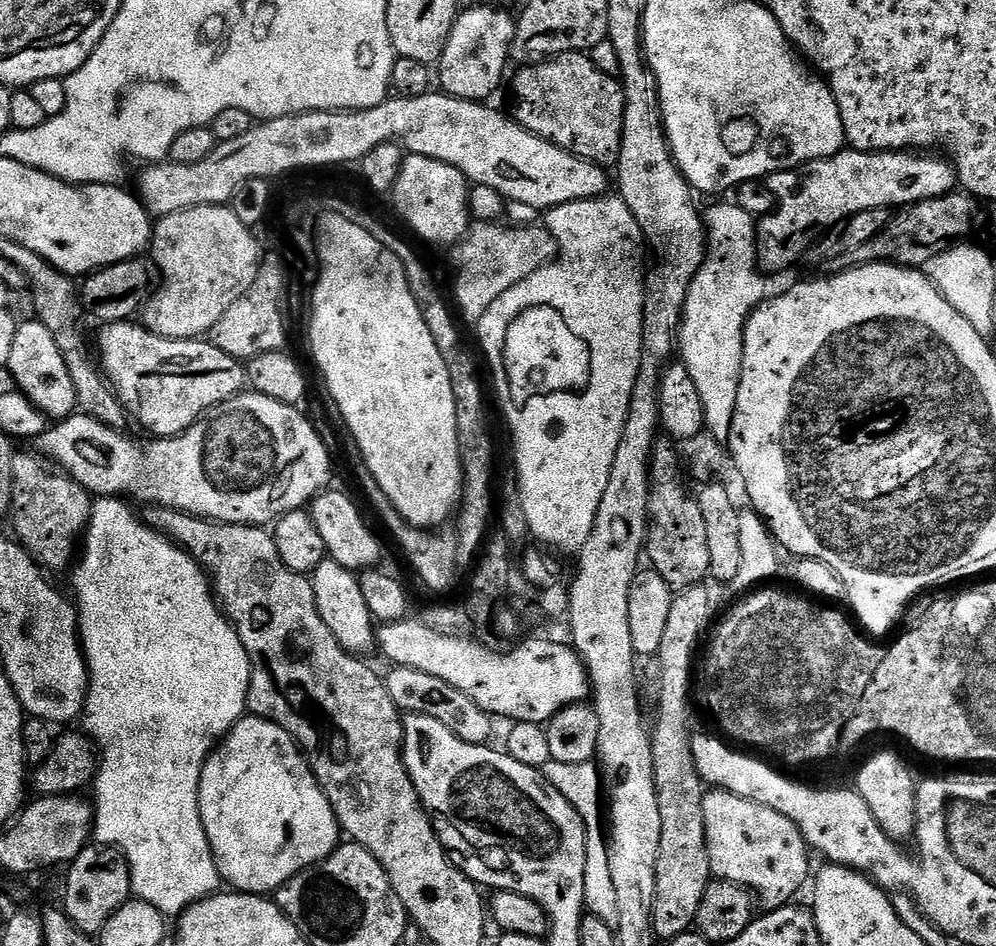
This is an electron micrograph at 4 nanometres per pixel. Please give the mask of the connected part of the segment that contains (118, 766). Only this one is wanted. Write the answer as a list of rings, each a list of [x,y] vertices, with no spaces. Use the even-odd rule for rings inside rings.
[[[105,496],[97,499],[92,506],[92,517],[88,530],[82,537],[82,551],[75,561],[76,573],[72,584],[76,587],[75,603],[78,605],[78,635],[84,650],[84,661],[88,663],[88,697],[82,713],[83,731],[94,741],[98,749],[98,771],[94,776],[94,836],[99,843],[117,848],[126,858],[130,870],[130,882],[135,899],[144,900],[150,906],[163,912],[165,917],[176,918],[191,904],[205,900],[221,887],[222,881],[206,830],[202,826],[200,813],[200,779],[204,763],[212,755],[218,741],[232,731],[232,727],[243,720],[248,707],[248,687],[250,686],[250,662],[235,628],[220,610],[212,590],[210,577],[201,564],[185,552],[175,540],[165,533],[156,531],[143,519],[140,520],[127,508],[123,499]]]

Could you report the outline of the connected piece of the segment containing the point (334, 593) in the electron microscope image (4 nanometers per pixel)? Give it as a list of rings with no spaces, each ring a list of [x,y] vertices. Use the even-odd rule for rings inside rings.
[[[325,558],[311,577],[314,590],[314,602],[318,606],[318,614],[322,614],[322,622],[330,626],[334,638],[347,652],[353,656],[363,657],[364,652],[377,647],[374,621],[366,606],[366,598],[362,598],[362,586],[357,573],[351,572],[346,566]],[[373,627],[373,628],[372,628]]]

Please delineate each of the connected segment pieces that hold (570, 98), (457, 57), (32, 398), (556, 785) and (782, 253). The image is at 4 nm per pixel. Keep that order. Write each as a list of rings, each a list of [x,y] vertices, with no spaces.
[[[563,52],[519,71],[512,80],[515,123],[583,160],[601,166],[619,161],[624,90],[617,77],[602,74],[591,55],[583,52]]]
[[[468,8],[465,12],[463,9],[456,17],[446,50],[442,50],[438,61],[439,87],[454,98],[487,101],[487,96],[494,95],[504,80],[517,27],[514,16],[500,8]]]
[[[31,318],[19,325],[14,335],[14,346],[11,347],[10,360],[6,365],[12,371],[16,387],[30,403],[53,421],[68,419],[77,411],[76,391],[70,379],[70,370],[66,370],[66,362],[62,358],[62,350],[54,342],[50,330],[40,323],[39,319]]]
[[[549,760],[542,769],[543,779],[553,793],[559,795],[578,814],[584,823],[588,835],[586,850],[586,886],[584,887],[584,906],[591,915],[609,924],[614,930],[618,924],[618,898],[614,898],[614,878],[610,878],[610,858],[608,857],[608,842],[606,832],[600,829],[602,824],[602,777],[599,767],[592,760],[578,762],[558,762]]]
[[[843,148],[829,159],[812,160],[798,169],[775,172],[765,179],[768,189],[776,196],[776,208],[769,216],[759,217],[756,225],[756,260],[764,264],[768,274],[788,268],[799,256],[804,255],[827,233],[845,220],[860,212],[872,209],[905,208],[920,201],[933,200],[945,196],[957,187],[956,169],[951,163],[936,154],[903,152],[860,152],[853,148]]]

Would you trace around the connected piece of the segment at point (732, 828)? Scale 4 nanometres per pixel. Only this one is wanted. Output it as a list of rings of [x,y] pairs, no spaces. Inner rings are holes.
[[[723,790],[705,791],[704,817],[708,857],[715,879],[736,884],[754,894],[764,912],[772,912],[795,901],[792,899],[796,891],[808,876],[810,857],[810,849],[796,824],[774,810]]]

